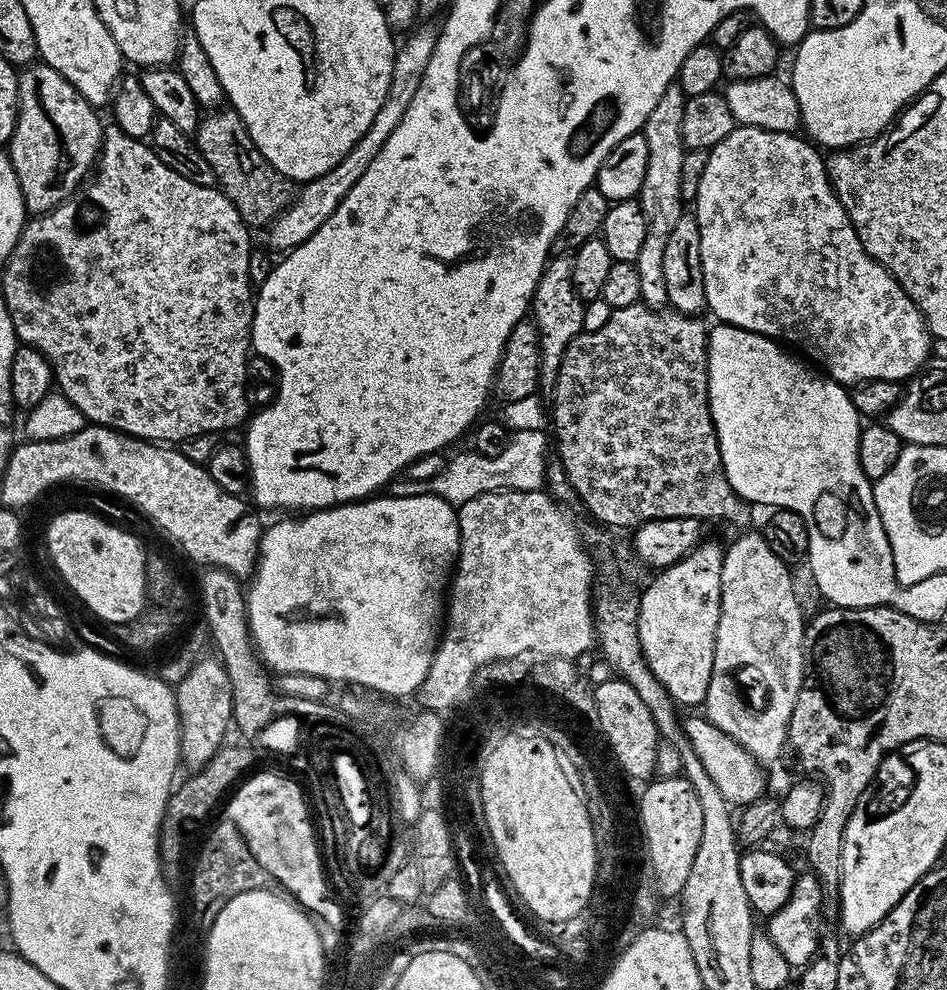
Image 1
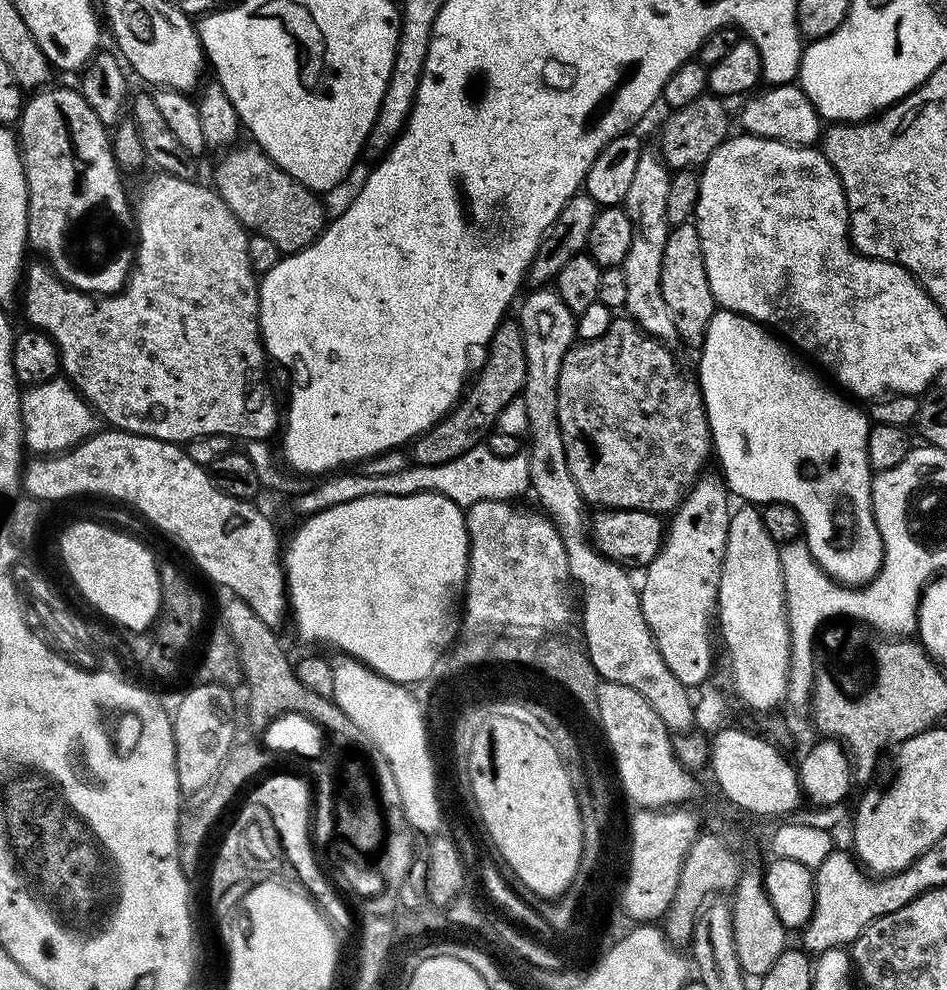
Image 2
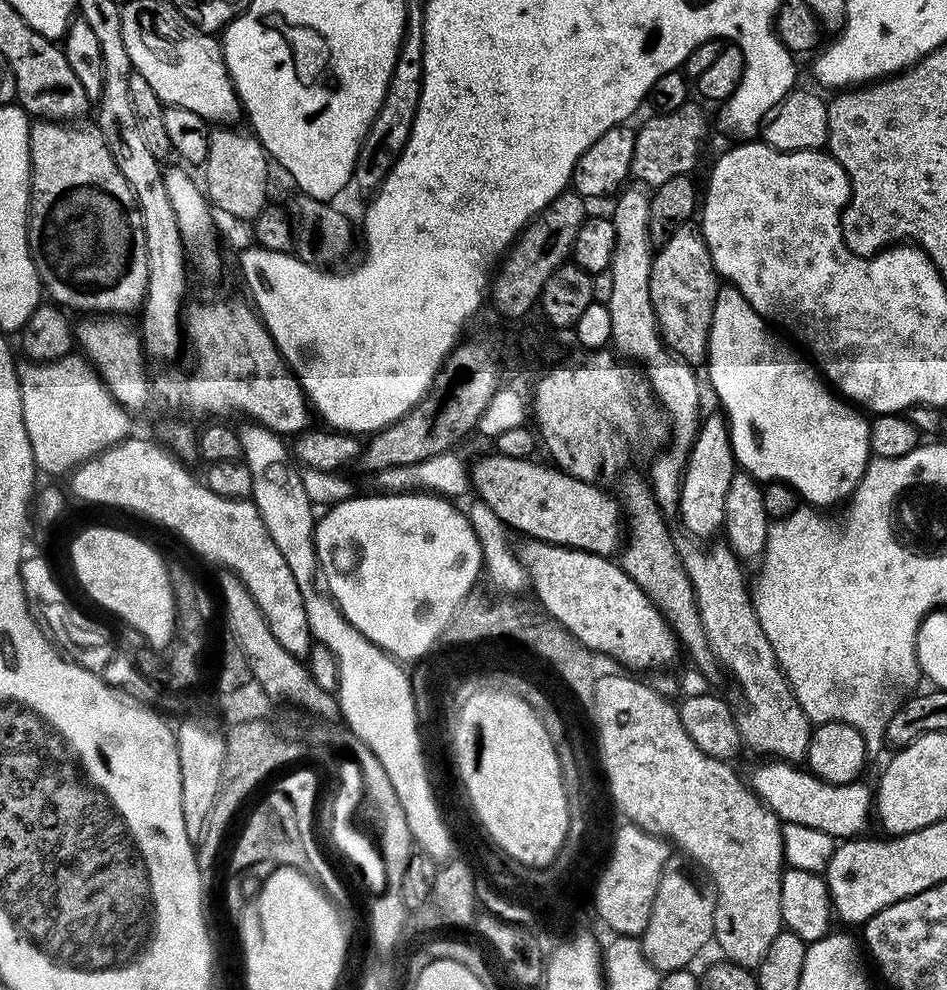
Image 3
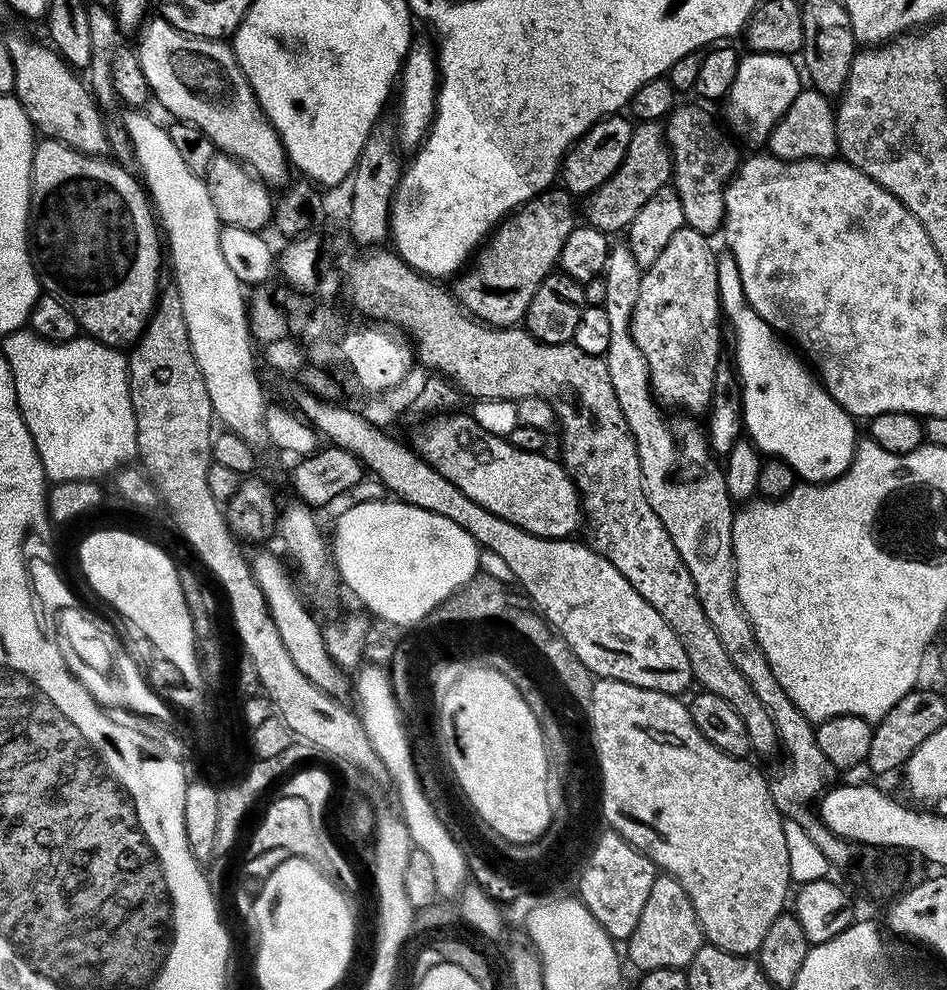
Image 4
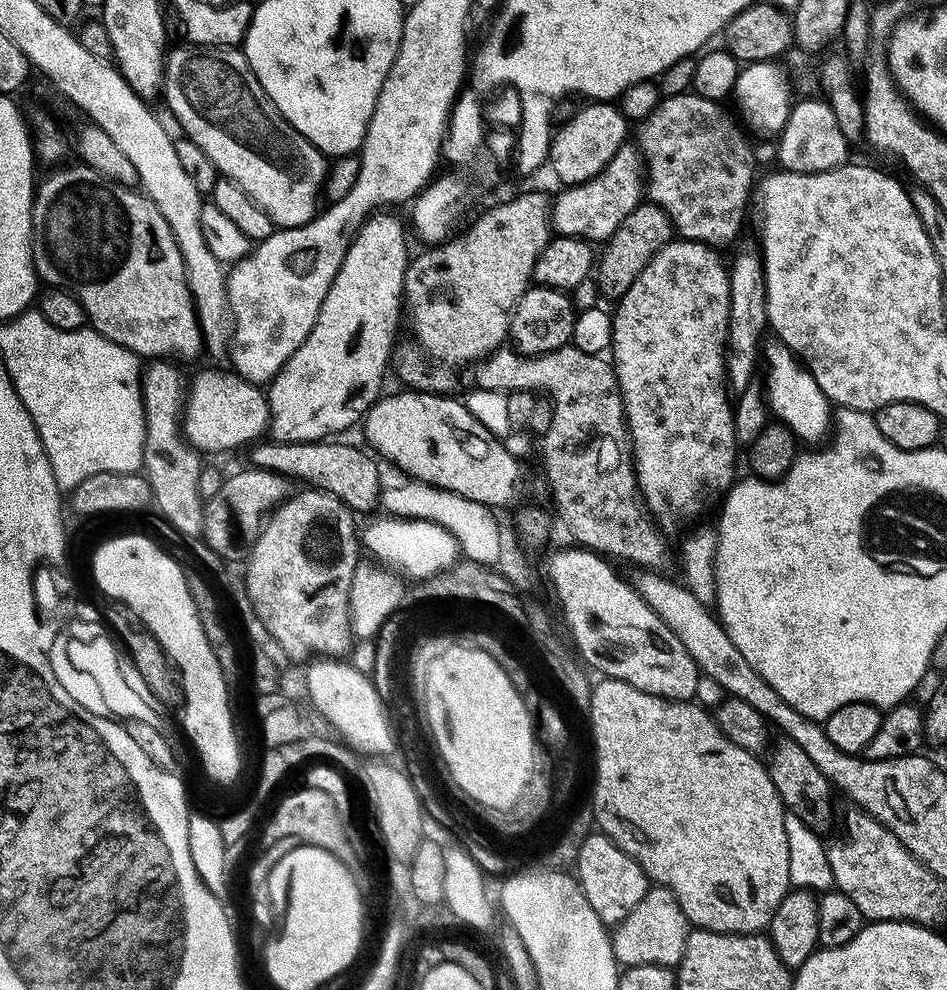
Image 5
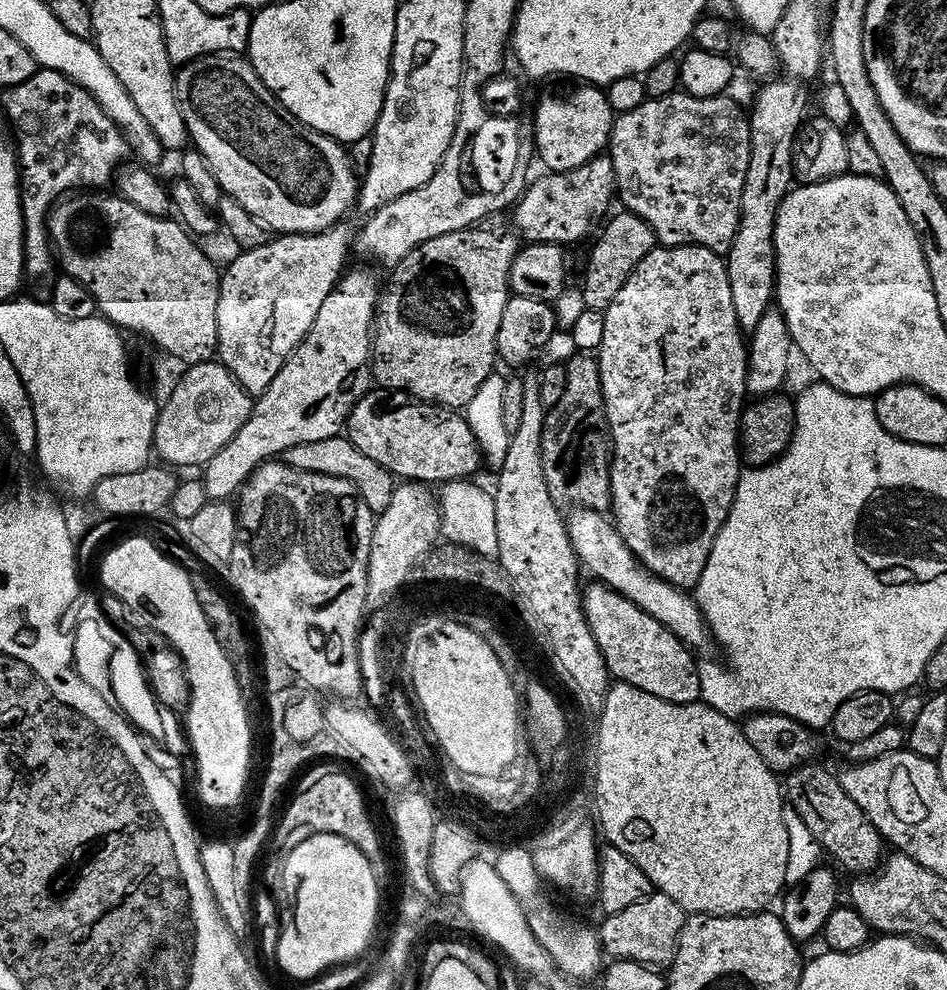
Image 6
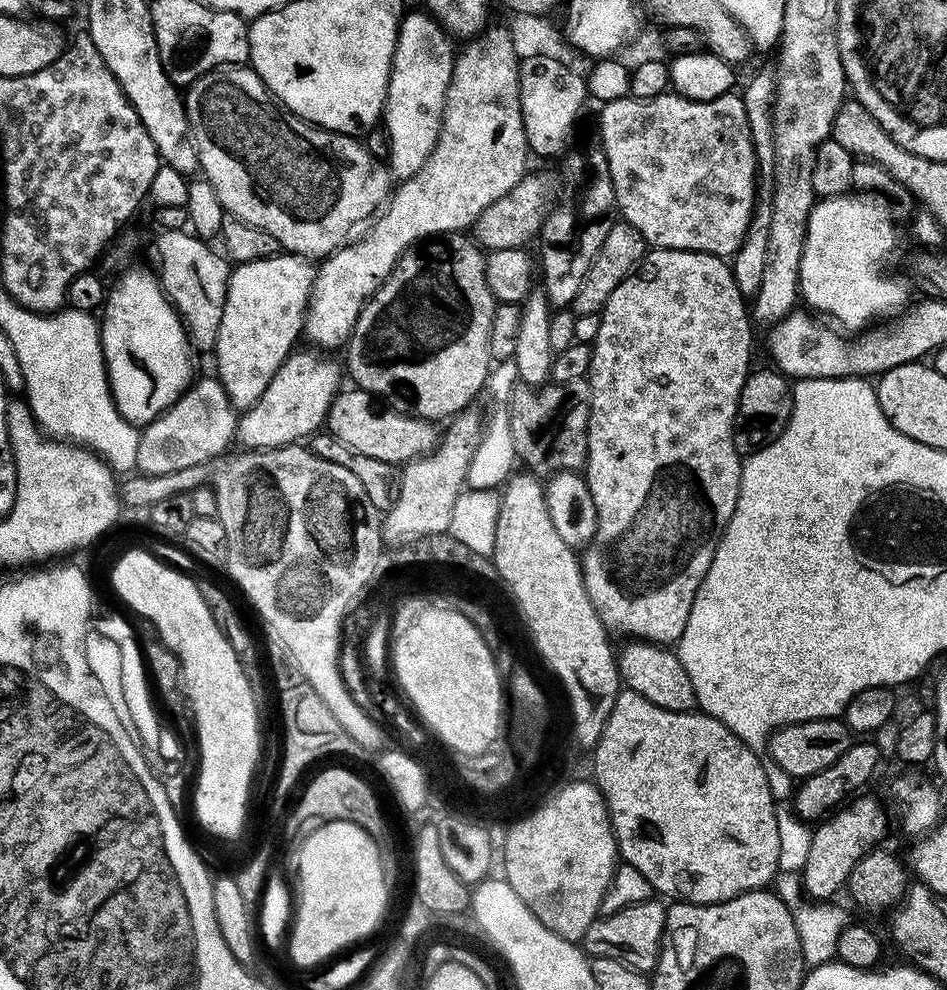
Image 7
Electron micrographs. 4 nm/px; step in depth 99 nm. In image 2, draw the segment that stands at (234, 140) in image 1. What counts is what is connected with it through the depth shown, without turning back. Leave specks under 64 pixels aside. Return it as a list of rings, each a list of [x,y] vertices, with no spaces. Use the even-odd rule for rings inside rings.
[[[255,142],[237,143],[235,146],[229,147],[223,153],[224,156],[216,164],[216,169],[212,172],[211,183],[214,185],[216,193],[220,195],[226,202],[226,206],[239,219],[241,224],[249,233],[264,235],[266,238],[274,242],[274,246],[280,249],[281,253],[291,254],[293,252],[301,252],[311,244],[326,227],[326,215],[324,216],[324,208],[319,204],[317,193],[307,188],[305,184],[300,184],[290,174],[286,174],[286,170],[282,170],[265,154],[260,145]]]

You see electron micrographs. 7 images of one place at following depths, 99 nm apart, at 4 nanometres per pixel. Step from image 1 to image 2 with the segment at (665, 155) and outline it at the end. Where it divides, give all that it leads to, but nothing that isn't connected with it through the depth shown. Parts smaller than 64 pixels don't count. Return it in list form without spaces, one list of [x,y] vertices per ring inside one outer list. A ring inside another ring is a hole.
[[[641,147],[634,179],[623,202],[634,230],[630,250],[626,250],[626,258],[622,265],[626,274],[624,308],[627,315],[643,332],[649,332],[655,340],[665,342],[677,339],[674,314],[670,314],[670,306],[666,306],[666,298],[662,298],[662,254],[666,250],[670,231],[666,218],[666,198],[669,197],[671,177],[672,172],[664,163],[659,147]]]

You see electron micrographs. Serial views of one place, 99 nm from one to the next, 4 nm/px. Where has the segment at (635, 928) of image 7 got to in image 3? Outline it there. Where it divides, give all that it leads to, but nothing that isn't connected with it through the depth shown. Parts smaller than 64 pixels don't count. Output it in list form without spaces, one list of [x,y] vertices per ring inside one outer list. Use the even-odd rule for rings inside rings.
[[[676,862],[669,863],[662,878],[658,882],[658,894],[654,894],[654,906],[650,910],[650,922],[646,922],[646,930],[639,937],[644,956],[663,974],[679,968],[688,968],[691,960],[703,950],[707,944],[713,943],[715,895],[703,896],[700,888],[692,884],[688,872],[679,868]]]

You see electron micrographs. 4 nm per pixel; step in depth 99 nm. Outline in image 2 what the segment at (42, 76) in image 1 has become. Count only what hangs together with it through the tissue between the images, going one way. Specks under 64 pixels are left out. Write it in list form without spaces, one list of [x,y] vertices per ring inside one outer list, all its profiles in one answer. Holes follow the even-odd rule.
[[[45,86],[33,91],[32,96],[23,101],[22,111],[18,121],[18,143],[20,145],[20,156],[24,160],[24,177],[28,187],[28,244],[36,247],[38,251],[44,252],[43,259],[49,268],[68,285],[69,288],[77,288],[79,292],[91,292],[97,296],[110,296],[113,292],[123,289],[128,283],[128,275],[132,273],[134,263],[134,204],[124,193],[124,180],[122,169],[117,164],[112,153],[112,142],[109,129],[90,110],[86,98],[80,95],[75,87],[72,88],[52,88]]]

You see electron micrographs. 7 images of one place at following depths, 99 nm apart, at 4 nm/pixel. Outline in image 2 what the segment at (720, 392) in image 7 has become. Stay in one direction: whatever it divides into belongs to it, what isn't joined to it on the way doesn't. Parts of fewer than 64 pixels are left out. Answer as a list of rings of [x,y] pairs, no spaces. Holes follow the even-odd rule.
[[[695,223],[677,224],[669,231],[666,250],[662,254],[662,298],[666,298],[666,306],[670,306],[670,314],[674,314],[677,337],[688,344],[703,345],[708,323],[718,311],[718,305],[706,278],[706,262],[702,258],[702,242],[698,238]]]

